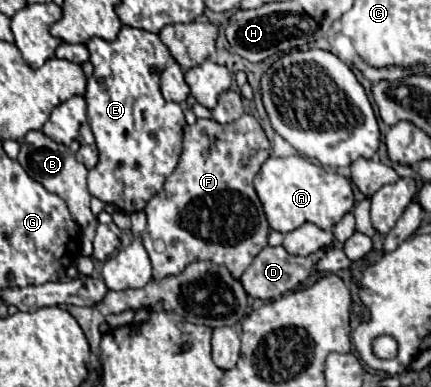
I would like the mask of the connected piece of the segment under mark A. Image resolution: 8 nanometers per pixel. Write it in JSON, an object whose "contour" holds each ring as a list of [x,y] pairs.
{"contour":[[[269,157],[255,177],[255,191],[263,205],[269,227],[281,233],[289,233],[307,221],[331,231],[355,205],[351,181],[309,161],[307,157]]]}

